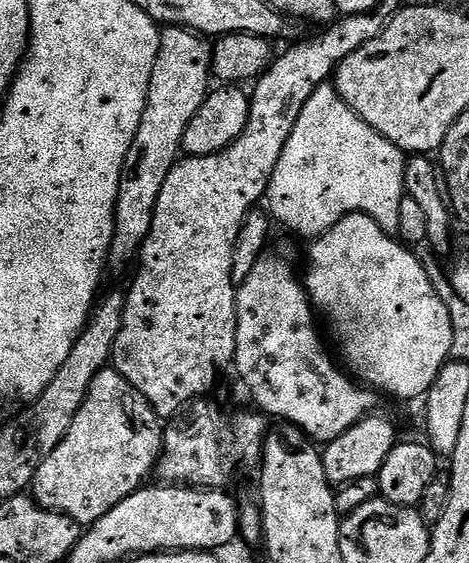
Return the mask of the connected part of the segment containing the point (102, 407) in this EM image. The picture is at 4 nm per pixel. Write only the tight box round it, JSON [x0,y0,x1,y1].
[30,368,165,527]

